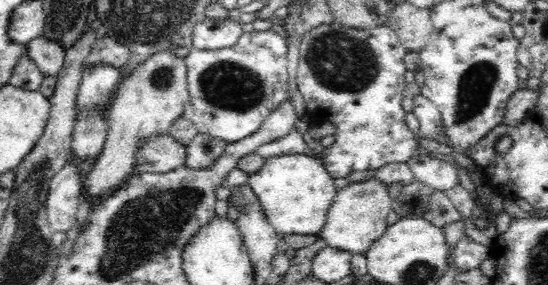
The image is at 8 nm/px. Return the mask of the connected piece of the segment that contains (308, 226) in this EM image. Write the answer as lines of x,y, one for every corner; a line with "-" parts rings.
305,154
268,157
259,171
249,175
246,184
257,196
267,221
283,235
318,235
334,202
334,177
320,160

